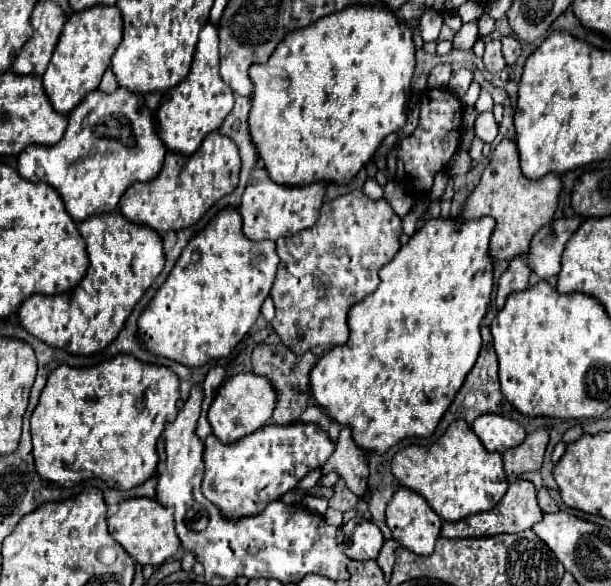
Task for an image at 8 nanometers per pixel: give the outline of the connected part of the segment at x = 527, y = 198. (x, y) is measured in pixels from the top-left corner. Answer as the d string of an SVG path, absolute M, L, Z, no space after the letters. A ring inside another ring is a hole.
M504 138L492 152L490 164L486 166L480 184L466 200L460 218L470 220L470 218L492 216L496 220L496 228L490 238L490 254L496 260L512 260L518 254L526 252L534 232L554 218L560 192L562 192L562 180L556 174L546 174L540 180L526 178L520 170L516 140Z

